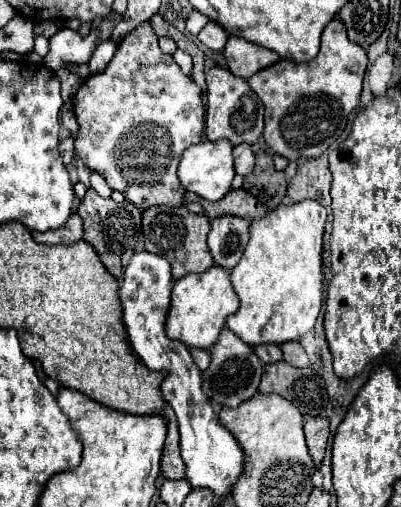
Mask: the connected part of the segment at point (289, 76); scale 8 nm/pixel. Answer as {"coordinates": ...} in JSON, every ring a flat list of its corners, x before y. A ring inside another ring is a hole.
{"coordinates":[[333,18,323,30,321,50,311,62,295,64,279,60,271,68,251,76,247,82,265,106,263,138,267,146,287,160,321,156,335,140,341,138,349,114,359,106,365,68,367,52,359,44,351,42,347,38,345,24,339,18]]}

